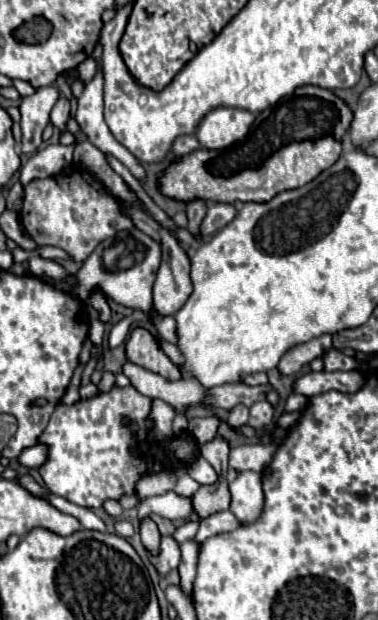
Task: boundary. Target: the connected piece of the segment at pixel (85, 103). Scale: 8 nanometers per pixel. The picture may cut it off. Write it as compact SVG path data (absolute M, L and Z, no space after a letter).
M98 67L98 75L84 87L82 97L78 99L78 109L76 109L76 121L80 129L88 135L88 141L96 145L102 153L112 153L122 165L126 165L134 177L142 179L144 169L140 167L138 159L128 153L110 133L106 121L104 121L104 89L102 89L102 71Z

